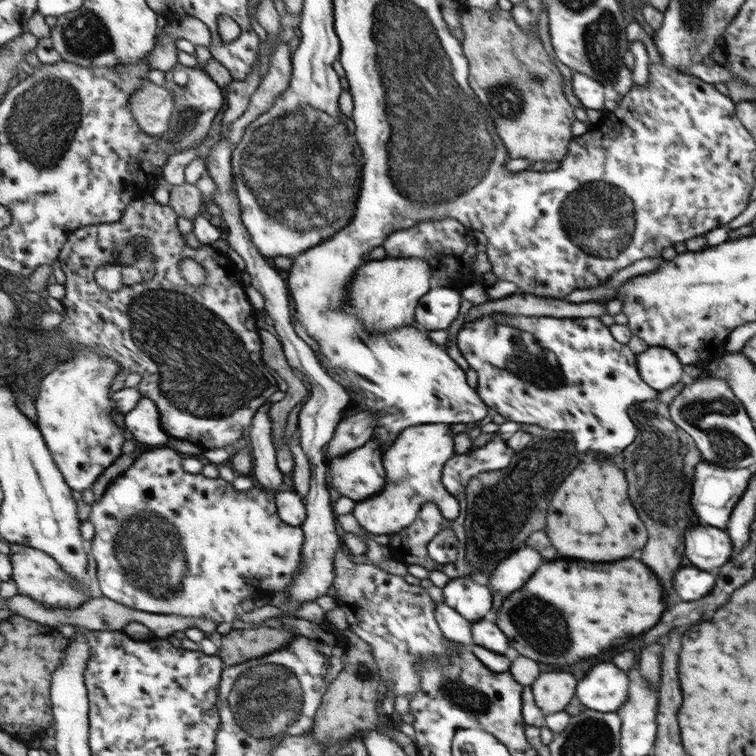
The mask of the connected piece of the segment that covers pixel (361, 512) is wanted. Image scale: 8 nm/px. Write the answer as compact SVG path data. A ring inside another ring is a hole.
M422 424L402 430L392 447L382 455L386 486L376 496L356 502L352 514L360 526L376 536L397 534L412 526L426 501L436 503L441 519L453 521L461 512L460 501L442 484L446 460L453 458L454 434L448 424Z

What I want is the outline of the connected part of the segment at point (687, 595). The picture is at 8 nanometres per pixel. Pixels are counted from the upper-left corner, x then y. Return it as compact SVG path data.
M687 563L678 570L678 576L674 576L674 584L678 584L678 596L682 600L698 600L706 596L714 588L716 580L708 571L699 570Z

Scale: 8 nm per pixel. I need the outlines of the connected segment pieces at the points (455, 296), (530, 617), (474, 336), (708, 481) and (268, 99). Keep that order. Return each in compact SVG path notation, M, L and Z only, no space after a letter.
M433 287L418 303L415 322L426 331L448 328L458 317L460 292Z
M626 558L604 564L584 560L556 560L542 564L528 582L510 593L510 597L504 599L497 614L494 614L493 621L508 637L509 646L516 648L522 656L544 664L574 664L612 648L612 642L614 646L622 646L632 636L650 630L658 624L664 610L664 590L656 574L640 560Z
M484 316L482 320L478 318L474 322L472 328L468 328L472 322L465 321L458 331L456 342L463 357L469 363L469 368L476 371L478 374L478 396L485 401L487 405L496 410L498 414L502 414L506 420L518 422L521 424L538 424L544 429L551 431L570 432L574 436L574 440L578 440L578 450L593 450L594 452L604 452L604 454L620 454L625 452L625 448L630 446L637 438L638 430L636 422L631 415L631 409L634 404L646 402L656 399L660 392L657 389L650 388L649 384L641 379L639 356L635 355L630 350L629 345L622 345L613 337L612 329L607 327L600 321L599 318L562 318L562 317L547 317L547 316Z
M701 460L696 466L696 483L693 487L692 506L700 524L726 530L728 518L732 518L732 508L746 492L754 468L726 469Z
M288 44L278 46L271 52L270 70L262 78L260 86L250 98L248 109L229 126L225 140L230 144L238 144L243 138L249 124L266 114L274 102L289 88L292 76L292 61Z

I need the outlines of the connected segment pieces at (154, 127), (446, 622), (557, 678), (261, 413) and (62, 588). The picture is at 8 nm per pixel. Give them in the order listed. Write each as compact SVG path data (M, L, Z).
M147 80L134 96L131 107L145 132L156 136L170 132L171 116L176 104L166 87L156 86Z
M444 600L436 605L436 617L445 638L449 638L452 642L458 642L458 644L464 644L466 647L474 645L471 633L472 623L456 610L449 608Z
M542 672L531 685L538 708L545 715L567 710L566 705L576 696L578 680L568 672Z
M270 402L258 409L248 436L253 449L252 478L257 486L276 495L285 487L282 481L283 472L280 472L276 466L277 449L272 444L272 420L270 420L272 404Z
M12 543L10 546L12 551L10 556L15 567L13 578L18 582L20 593L32 596L45 606L49 606L51 610L55 610L56 607L75 609L84 606L92 599L79 588L81 586L79 581L75 580L48 552L26 544Z

